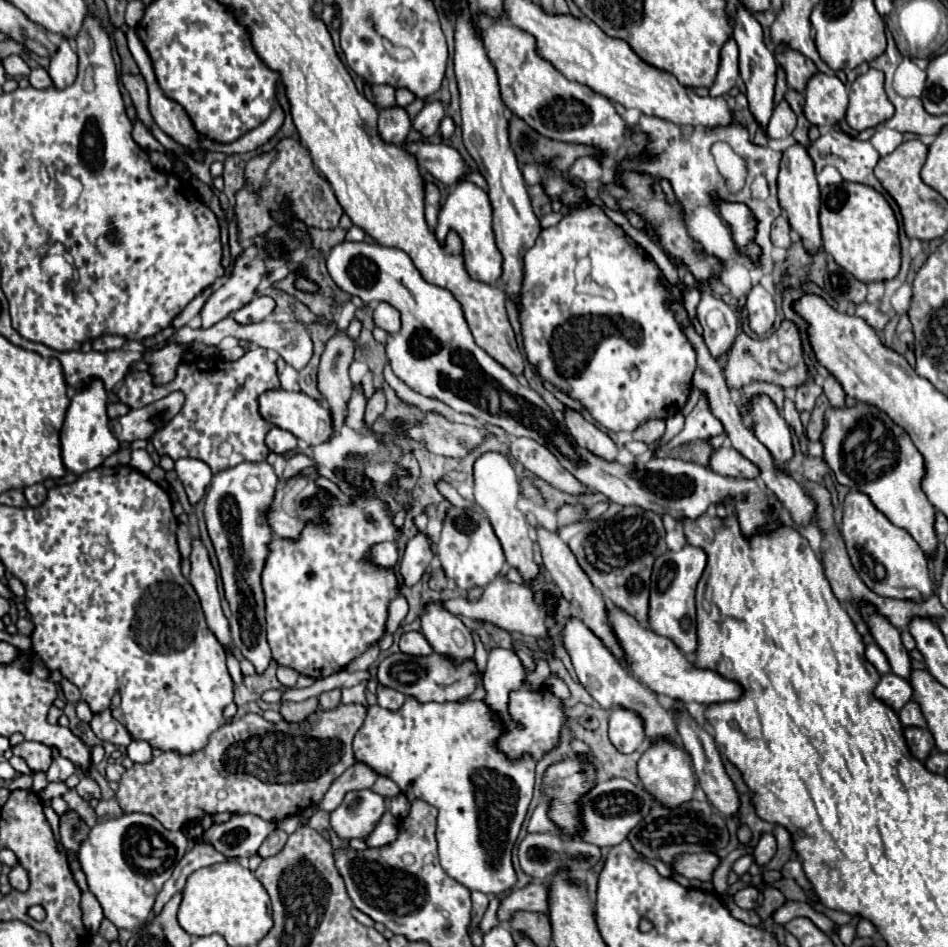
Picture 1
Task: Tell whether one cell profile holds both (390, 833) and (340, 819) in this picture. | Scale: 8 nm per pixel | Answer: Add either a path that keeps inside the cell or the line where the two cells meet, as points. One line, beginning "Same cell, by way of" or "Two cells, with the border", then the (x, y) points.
Two cells, with the border (364, 840), (374, 830), (374, 827), (376, 827), (376, 823), (378, 823), (378, 821), (382, 818), (382, 815), (384, 815), (384, 813), (388, 809)

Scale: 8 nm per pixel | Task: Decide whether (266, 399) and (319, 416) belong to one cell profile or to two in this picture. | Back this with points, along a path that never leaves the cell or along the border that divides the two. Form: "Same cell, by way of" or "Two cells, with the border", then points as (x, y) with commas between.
Same cell, by way of (303, 405)

